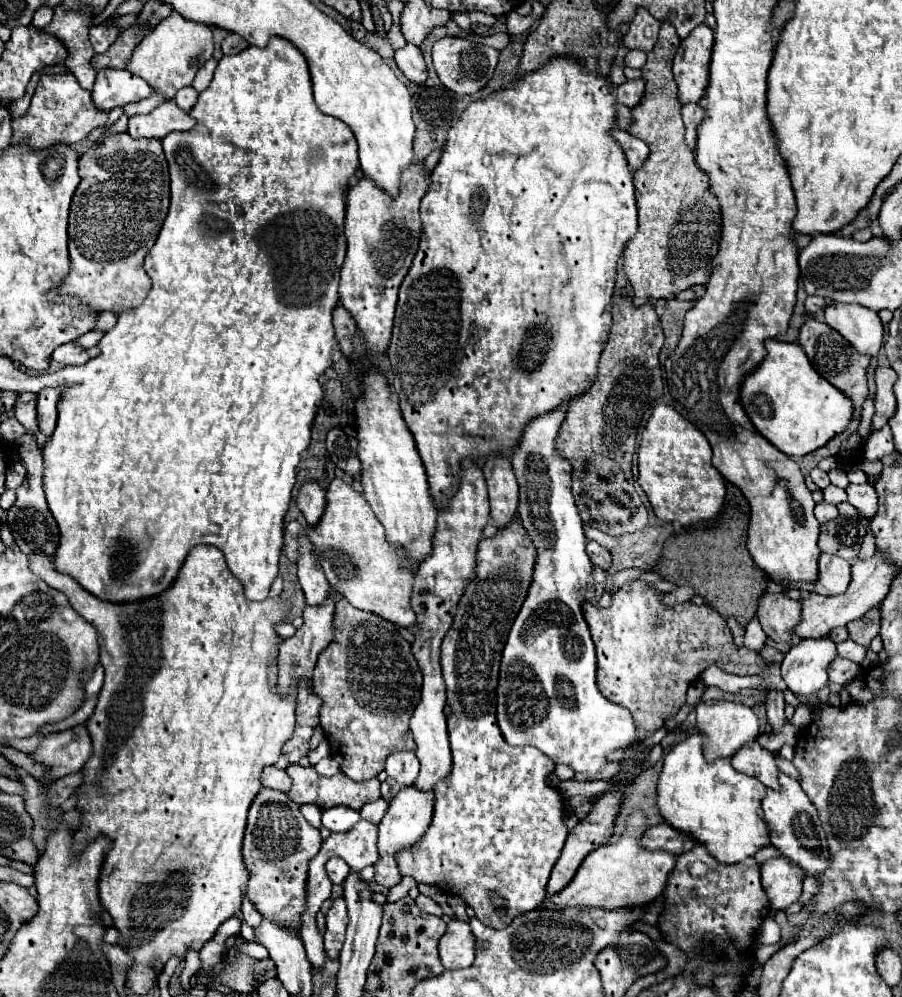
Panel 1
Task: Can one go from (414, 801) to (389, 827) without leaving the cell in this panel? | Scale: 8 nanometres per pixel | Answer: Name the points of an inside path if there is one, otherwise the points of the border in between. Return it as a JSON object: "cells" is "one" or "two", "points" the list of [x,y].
{"cells":"one","points":[[395,827]]}

